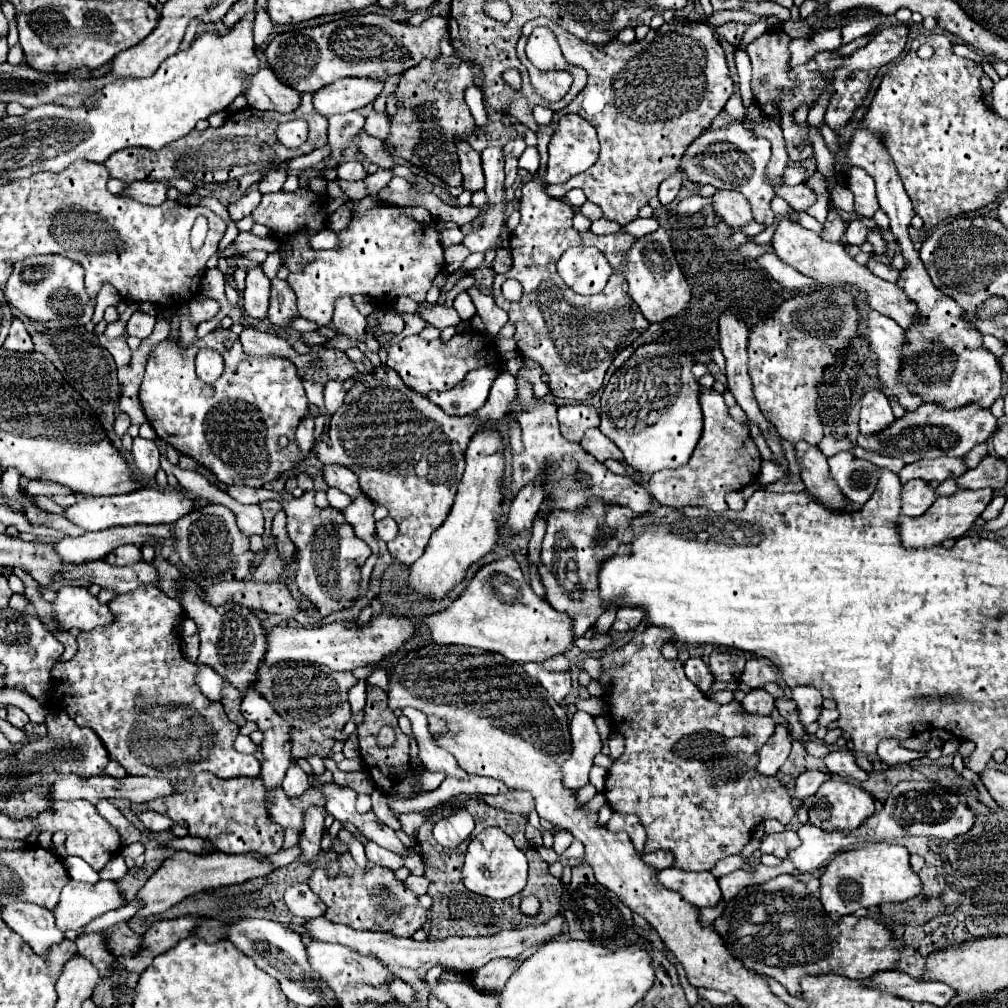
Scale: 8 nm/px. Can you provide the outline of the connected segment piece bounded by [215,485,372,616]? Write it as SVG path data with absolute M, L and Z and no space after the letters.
M223 485L223 488L215 487L244 505L258 504L258 502L273 499L279 501L288 516L288 522L286 522L288 536L300 550L298 574L296 574L298 590L306 598L312 598L312 602L316 602L316 606L320 606L320 614L324 614L324 616L328 616L330 612L354 606L354 602L358 598L360 566L366 562L366 558L372 554L372 550L362 538L358 538L354 534L354 528L346 522L346 518L340 510L336 510L332 506L318 508L314 504L314 494L316 494L314 490L306 492L302 498L294 498L294 500L286 502L279 493L262 487L234 485Z

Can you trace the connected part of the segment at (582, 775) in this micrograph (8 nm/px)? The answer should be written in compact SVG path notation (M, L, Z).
M576 710L576 714L572 716L570 734L572 734L572 754L560 766L562 784L564 788L580 790L590 782L588 774L592 768L592 760L602 750L602 744L594 718L584 710Z

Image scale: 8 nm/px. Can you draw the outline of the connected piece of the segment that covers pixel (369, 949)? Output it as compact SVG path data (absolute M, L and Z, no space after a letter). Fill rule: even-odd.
M560 914L552 916L548 922L544 924L536 924L536 926L526 926L522 930L508 930L508 932L498 932L494 936L486 936L486 938L458 938L458 936L450 936L450 938L442 938L442 940L424 940L424 942L416 942L412 938L400 938L400 936L390 936L390 934L382 934L382 932L368 932L368 930L354 930L348 928L344 924L334 924L330 920L326 920L324 916L306 920L306 924L302 924L304 932L300 934L304 940L318 940L318 942L338 942L344 944L352 950L356 950L362 956L374 956L378 960L384 962L384 966L388 970L392 970L396 976L400 976L402 980L406 980L412 986L424 986L422 984L422 976L428 972L428 968L432 966L441 966L444 970L454 970L456 972L472 972L478 966L484 966L486 962L494 960L494 958L516 958L518 954L522 954L522 950L528 950L532 946L542 946L550 940L556 940L562 936L562 928L564 928L564 920Z

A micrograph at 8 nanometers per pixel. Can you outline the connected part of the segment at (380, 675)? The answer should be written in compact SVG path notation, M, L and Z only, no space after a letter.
M386 664L379 670L376 670L371 676L369 676L366 681L371 686L379 686L380 688L385 688L385 692L388 691L388 673L389 668Z

